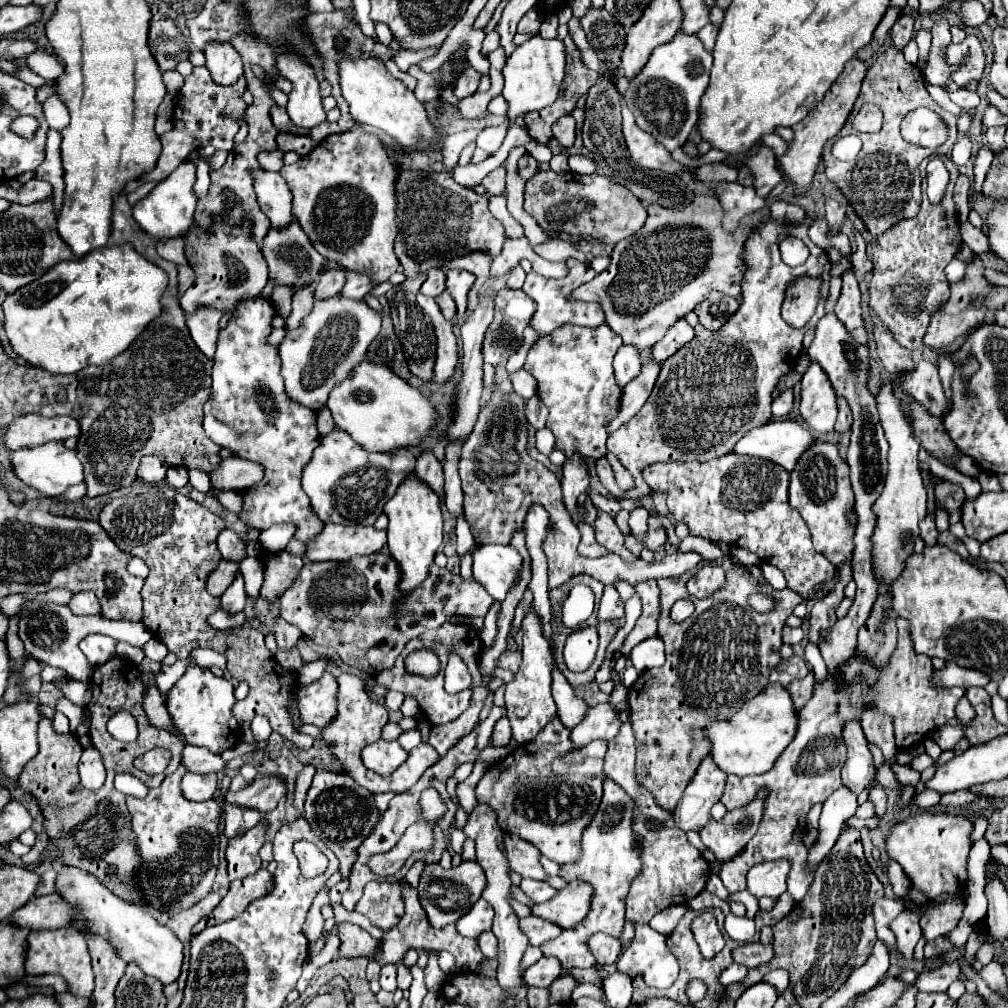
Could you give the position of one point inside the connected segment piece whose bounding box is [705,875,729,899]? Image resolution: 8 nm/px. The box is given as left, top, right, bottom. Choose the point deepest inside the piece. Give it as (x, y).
(714, 885)

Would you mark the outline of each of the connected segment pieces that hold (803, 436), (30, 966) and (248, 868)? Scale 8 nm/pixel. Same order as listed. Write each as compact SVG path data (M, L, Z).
M773 421L749 431L735 445L735 453L755 455L793 471L797 459L813 445L809 429L795 421Z
M63 927L63 929L41 929L31 931L27 937L27 961L25 971L27 975L41 975L41 973L57 973L65 977L69 983L69 993L77 997L91 997L93 993L93 971L91 971L91 957L85 943L85 937L77 927Z
M261 819L253 829L229 839L227 869L229 869L230 881L253 875L261 867L259 851L255 851L255 849L261 849L261 845L265 843L267 827L269 827L269 823L265 819Z

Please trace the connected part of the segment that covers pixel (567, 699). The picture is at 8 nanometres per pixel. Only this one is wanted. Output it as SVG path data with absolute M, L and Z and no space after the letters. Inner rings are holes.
M553 667L553 699L559 709L559 719L561 723L565 723L565 727L569 727L569 731L583 719L589 707L581 697L575 695L557 667Z

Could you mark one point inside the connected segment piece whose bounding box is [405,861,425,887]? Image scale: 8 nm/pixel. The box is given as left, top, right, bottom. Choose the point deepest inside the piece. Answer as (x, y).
(414, 873)

